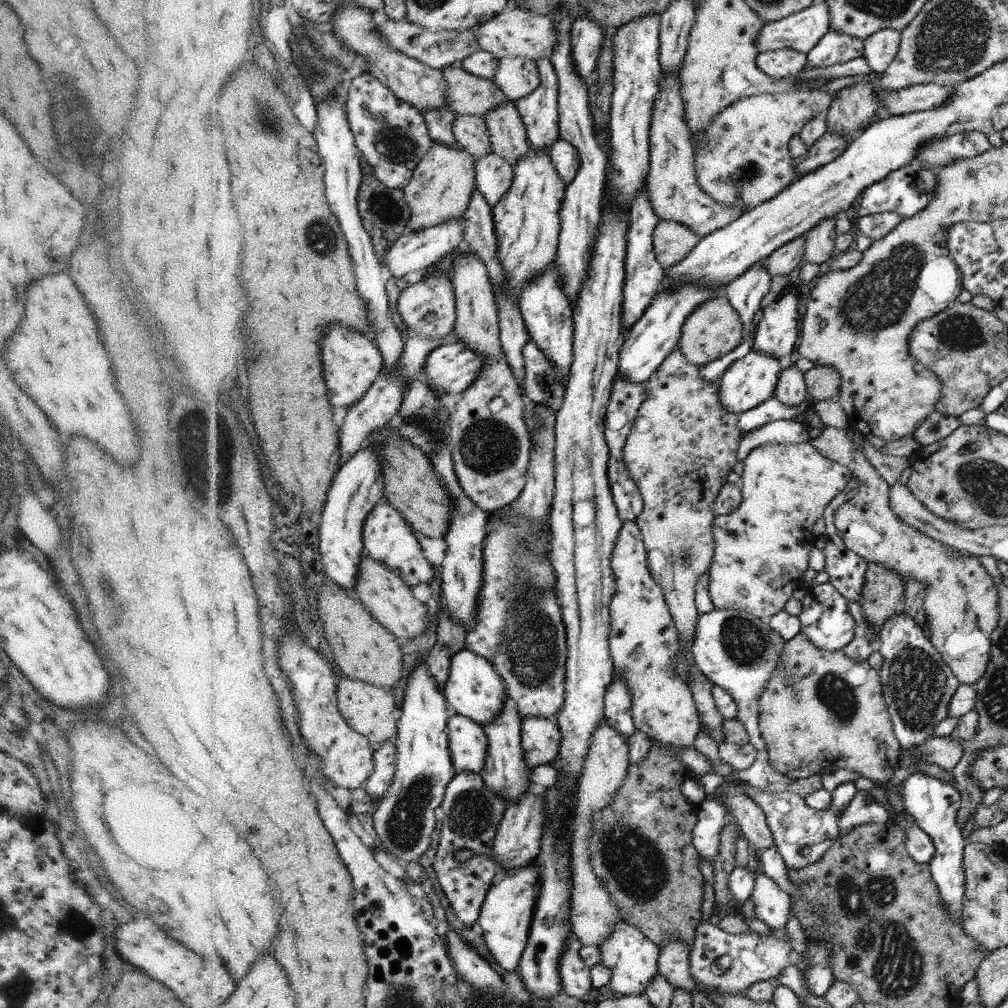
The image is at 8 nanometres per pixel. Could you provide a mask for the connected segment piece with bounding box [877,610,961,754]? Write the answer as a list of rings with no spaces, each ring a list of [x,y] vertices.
[[[898,610],[890,620],[884,622],[879,632],[880,656],[883,679],[883,694],[894,724],[896,738],[903,743],[901,752],[912,754],[914,746],[922,746],[934,734],[936,725],[950,713],[951,698],[961,685],[951,667],[933,646],[924,627],[910,614]]]

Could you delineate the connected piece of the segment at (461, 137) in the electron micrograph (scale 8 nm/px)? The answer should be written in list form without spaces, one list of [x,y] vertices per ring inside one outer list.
[[[457,115],[455,135],[458,145],[476,160],[491,153],[491,135],[484,117]]]

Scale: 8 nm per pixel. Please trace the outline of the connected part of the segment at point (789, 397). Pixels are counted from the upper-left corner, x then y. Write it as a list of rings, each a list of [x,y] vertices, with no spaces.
[[[795,361],[783,369],[779,376],[779,384],[776,386],[774,397],[778,398],[786,406],[797,406],[803,402],[807,395],[806,372],[799,370]]]

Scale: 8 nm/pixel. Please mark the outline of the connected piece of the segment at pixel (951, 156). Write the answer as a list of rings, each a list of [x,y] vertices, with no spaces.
[[[971,131],[964,134],[952,134],[952,136],[946,134],[944,138],[936,138],[935,141],[923,146],[916,160],[920,160],[924,168],[930,169],[937,175],[938,169],[954,165],[964,158],[974,158],[984,154],[991,147],[988,136],[983,132]]]

